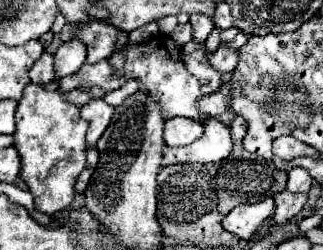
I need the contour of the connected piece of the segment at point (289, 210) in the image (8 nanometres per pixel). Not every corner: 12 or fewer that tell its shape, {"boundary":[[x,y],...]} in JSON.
{"boundary":[[284,190],[274,196],[270,226],[296,218],[306,194]]}

